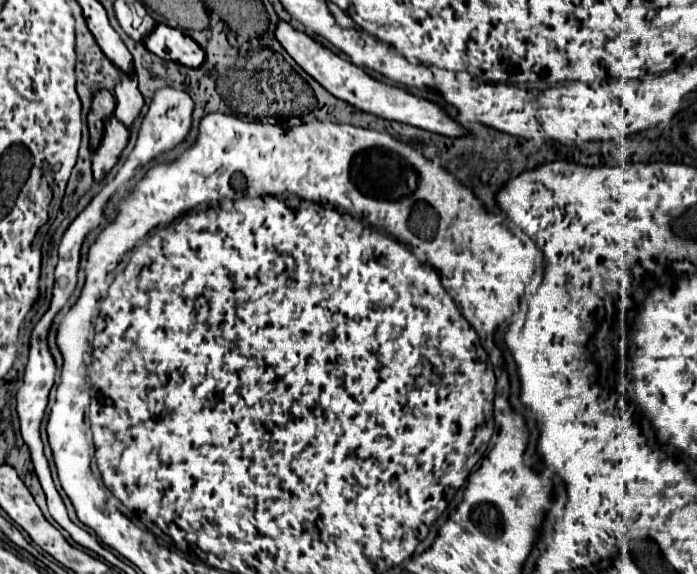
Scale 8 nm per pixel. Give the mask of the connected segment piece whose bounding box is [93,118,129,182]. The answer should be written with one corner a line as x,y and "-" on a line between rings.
109,118
109,124
105,124
105,134
101,146
93,152
93,176
95,182
101,182
105,174
117,164
119,154
127,146
129,130
121,126
121,122
115,122
115,118

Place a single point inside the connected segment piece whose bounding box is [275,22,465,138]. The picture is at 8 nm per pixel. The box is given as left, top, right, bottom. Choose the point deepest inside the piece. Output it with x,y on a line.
345,81

